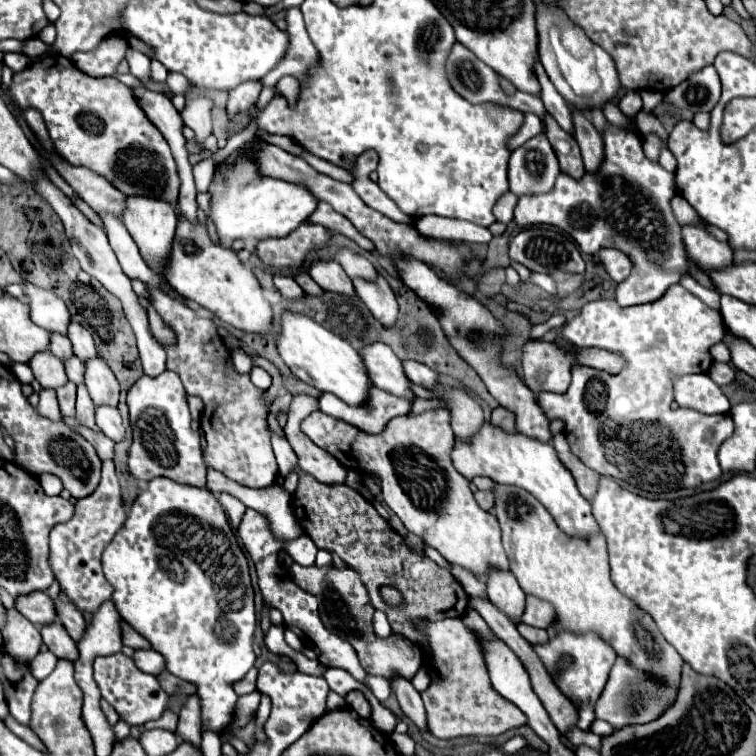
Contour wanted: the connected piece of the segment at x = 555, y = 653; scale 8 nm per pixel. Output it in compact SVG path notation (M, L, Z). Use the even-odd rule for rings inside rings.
M561 633L555 639L549 639L547 645L535 645L535 651L541 657L541 661L545 663L549 673L557 669L559 655L571 655L573 657L573 663L567 669L557 669L557 673L553 673L553 677L557 677L553 681L557 683L557 687L573 703L577 703L577 709L579 709L577 727L589 729L591 721L595 719L593 705L599 699L599 695L603 691L603 683L607 683L607 675L609 675L609 671L611 671L611 667L615 663L615 651L611 649L611 645L603 643L603 639L599 635L595 635L595 633L589 633L589 635L573 635L573 633L567 635L567 633Z

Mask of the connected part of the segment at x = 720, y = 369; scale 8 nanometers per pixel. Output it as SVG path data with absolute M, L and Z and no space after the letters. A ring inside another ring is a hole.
M713 361L713 365L709 367L707 375L709 375L717 385L727 385L727 383L731 383L731 381L735 379L733 369L731 369L727 363L717 363L717 361Z

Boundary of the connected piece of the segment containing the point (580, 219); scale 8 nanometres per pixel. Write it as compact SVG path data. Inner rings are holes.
M609 125L603 133L603 143L605 143L605 161L603 161L601 169L595 175L585 175L581 181L575 181L573 177L561 173L555 181L555 187L549 193L519 197L519 203L515 207L515 223L521 229L531 227L531 225L555 225L555 227L567 231L577 241L581 251L587 253L587 255L597 255L601 251L601 247L623 249L625 253L631 255L631 259L635 263L635 269L625 281L621 281L617 285L615 299L621 307L649 303L649 301L659 299L663 295L663 291L667 291L669 285L677 283L679 277L687 273L689 257L683 249L681 227L675 221L675 217L671 213L671 207L669 207L669 199L675 195L675 175L665 171L659 163L653 163L643 155L641 137L631 127L623 129L623 127ZM623 191L625 191L625 237L613 223L609 223L609 215L617 217L617 213L607 213L607 211L615 211L615 207L619 205L617 201L619 201Z

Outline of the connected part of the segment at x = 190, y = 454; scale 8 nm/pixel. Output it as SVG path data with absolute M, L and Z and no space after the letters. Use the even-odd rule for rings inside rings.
M163 371L157 379L143 375L127 393L127 405L133 427L133 445L129 451L129 471L141 479L169 477L179 483L205 487L205 463L199 445L199 433L191 429L187 391L173 371Z

